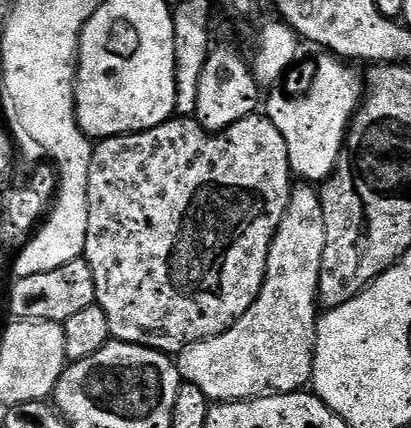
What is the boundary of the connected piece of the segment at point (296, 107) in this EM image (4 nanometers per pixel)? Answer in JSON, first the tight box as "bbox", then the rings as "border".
{"bbox":[264,55,364,183],"border":[[[322,55],[314,69],[314,78],[310,81],[310,90],[303,97],[285,97],[274,93],[265,98],[264,113],[271,123],[284,135],[288,147],[290,168],[302,176],[306,183],[322,183],[334,174],[338,165],[338,156],[346,143],[346,131],[350,121],[364,96],[364,85],[350,69],[345,60],[333,55]]]}

